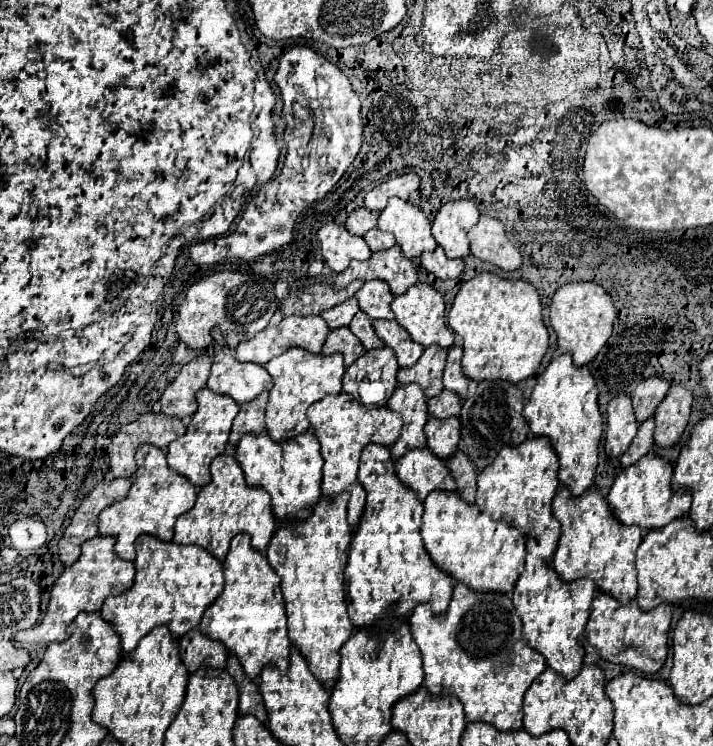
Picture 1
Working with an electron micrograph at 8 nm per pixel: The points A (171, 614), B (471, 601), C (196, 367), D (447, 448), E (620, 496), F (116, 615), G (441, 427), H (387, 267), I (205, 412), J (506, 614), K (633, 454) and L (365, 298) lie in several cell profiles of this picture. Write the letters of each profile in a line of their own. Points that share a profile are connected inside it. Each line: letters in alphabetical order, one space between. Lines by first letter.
A F
B J
C
D G
E
H
I
K
L

